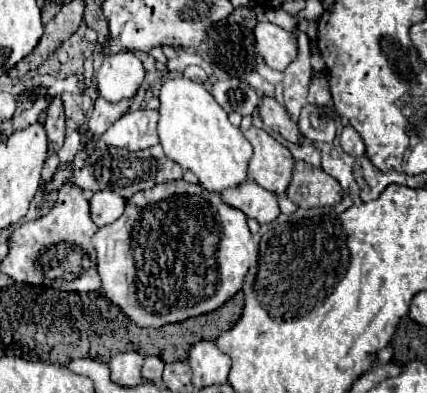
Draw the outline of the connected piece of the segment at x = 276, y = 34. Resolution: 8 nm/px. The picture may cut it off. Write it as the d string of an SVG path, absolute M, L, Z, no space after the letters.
M261 21L255 27L255 47L265 63L275 71L285 71L297 57L297 37L269 21Z

